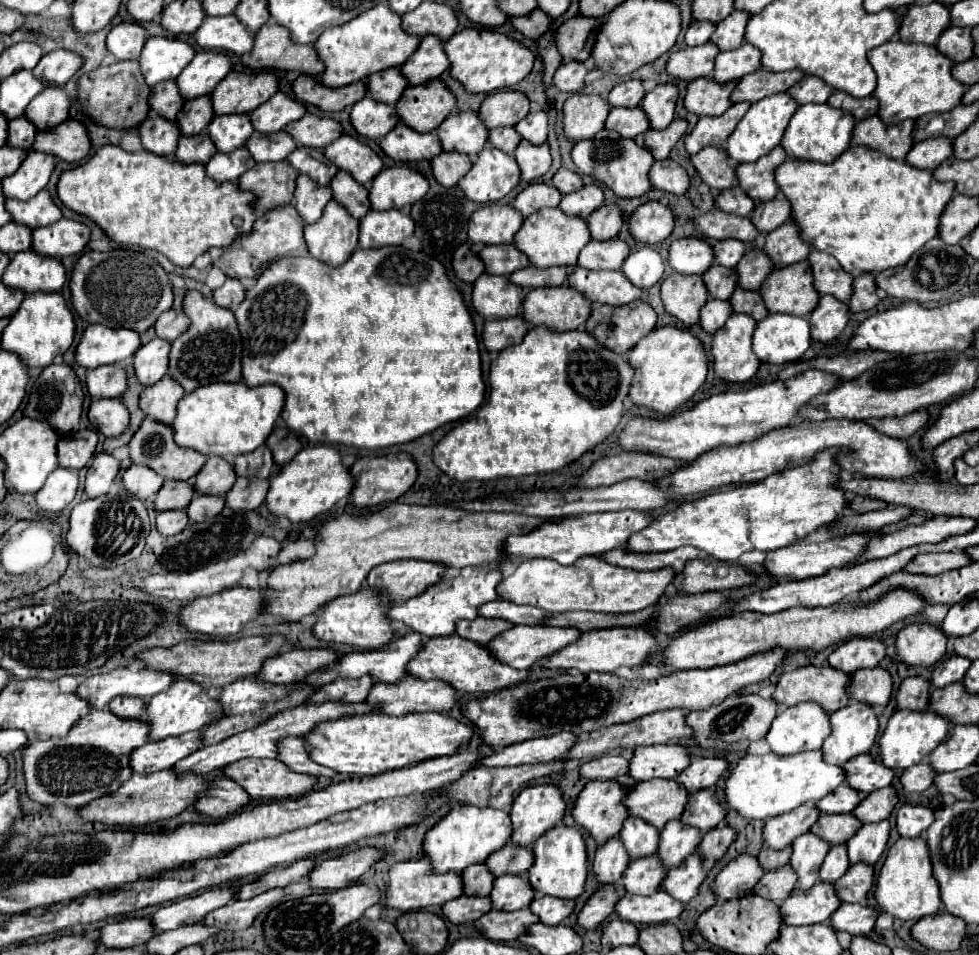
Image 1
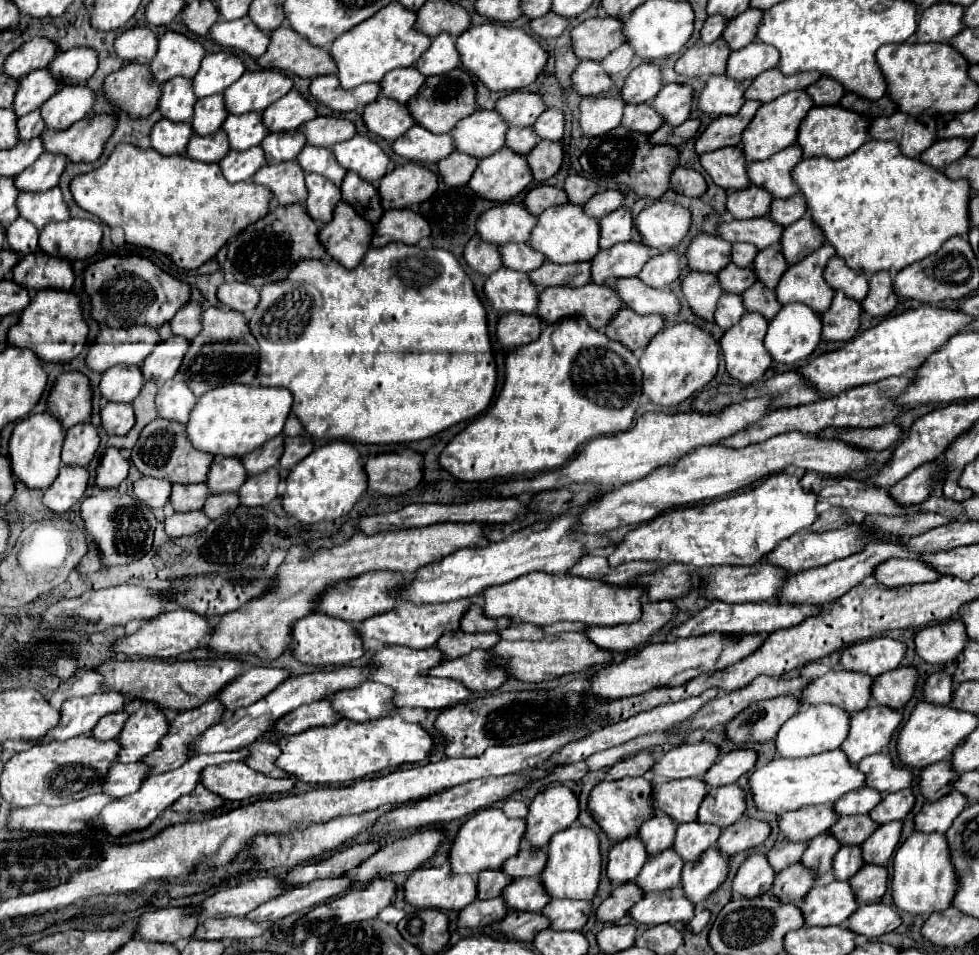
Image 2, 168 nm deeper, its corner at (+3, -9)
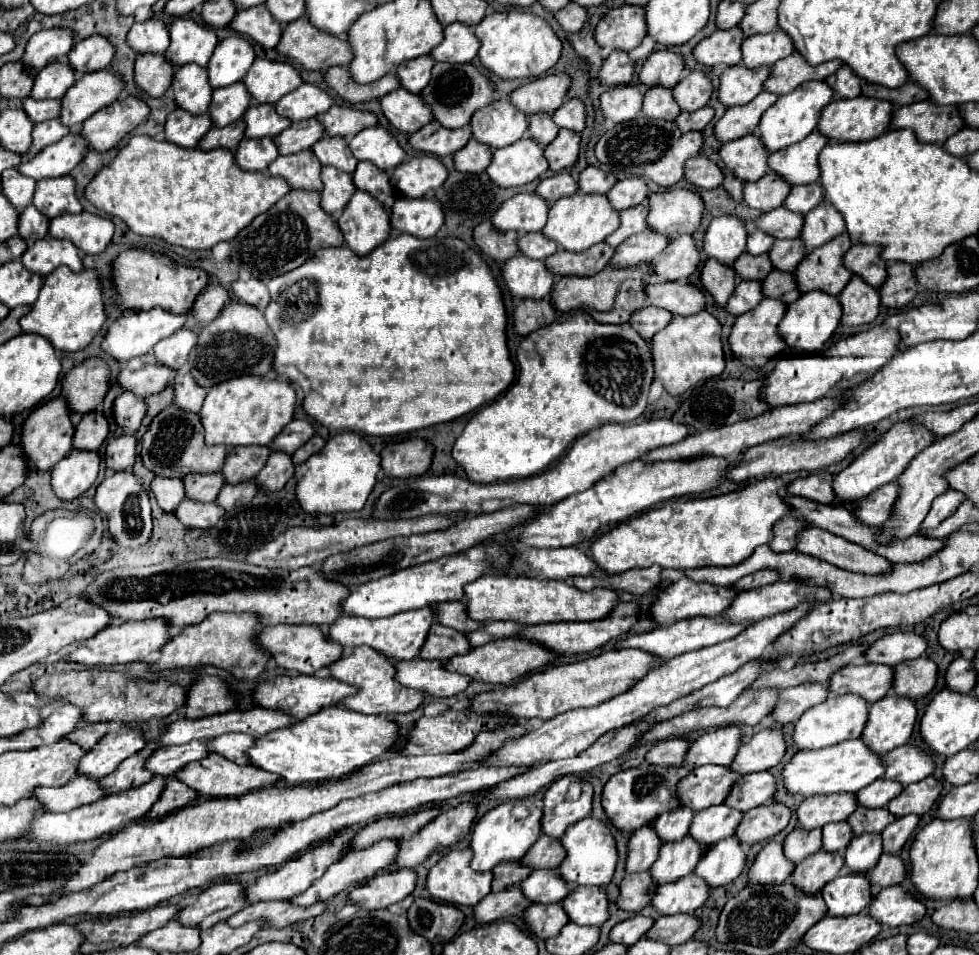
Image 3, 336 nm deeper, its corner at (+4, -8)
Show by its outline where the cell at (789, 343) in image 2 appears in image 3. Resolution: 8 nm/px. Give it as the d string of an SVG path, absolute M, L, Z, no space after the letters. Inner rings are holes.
M810 291L800 295L798 301L786 307L786 313L778 323L778 335L788 347L812 353L822 349L822 345L830 339L830 335L838 327L838 321L840 321L840 303L836 301L836 297L830 297L820 291Z

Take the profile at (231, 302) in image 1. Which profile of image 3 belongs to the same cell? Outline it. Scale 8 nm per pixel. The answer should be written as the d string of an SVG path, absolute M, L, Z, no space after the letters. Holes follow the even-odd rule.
M248 279L248 281L234 281L232 283L232 295L248 305L254 305L256 309L266 309L266 305L270 303L270 295L268 289L262 281L258 279Z

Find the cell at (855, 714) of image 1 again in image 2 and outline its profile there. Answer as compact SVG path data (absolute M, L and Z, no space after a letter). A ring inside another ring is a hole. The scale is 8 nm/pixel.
M871 702L865 710L853 714L851 734L847 736L847 742L843 742L841 750L851 758L851 762L859 764L865 756L877 754L889 746L901 720L901 710Z

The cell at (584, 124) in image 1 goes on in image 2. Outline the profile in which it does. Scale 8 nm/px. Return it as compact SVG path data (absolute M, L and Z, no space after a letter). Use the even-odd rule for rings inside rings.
M587 96L581 102L581 128L585 134L599 136L621 124L625 102L621 98Z

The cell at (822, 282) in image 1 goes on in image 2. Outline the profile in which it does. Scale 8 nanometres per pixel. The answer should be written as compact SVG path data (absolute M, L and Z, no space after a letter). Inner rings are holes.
M839 256L831 258L831 262L827 264L825 278L827 278L827 284L831 284L833 290L841 288L845 294L849 294L855 300L863 300L869 292L869 280L867 280L865 272L849 268L845 264L845 260L839 258Z

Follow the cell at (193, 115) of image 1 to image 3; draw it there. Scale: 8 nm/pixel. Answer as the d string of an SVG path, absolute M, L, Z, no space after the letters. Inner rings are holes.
M234 83L230 87L214 89L212 101L208 107L208 115L214 127L224 127L242 117L242 113L250 105L250 95L242 83Z

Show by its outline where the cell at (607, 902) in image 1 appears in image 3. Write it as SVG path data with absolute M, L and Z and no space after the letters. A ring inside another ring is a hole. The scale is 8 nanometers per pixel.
M632 873L626 875L622 879L620 885L620 897L616 901L616 905L624 911L640 911L642 907L646 907L652 899L656 891L656 883L652 881L652 877L648 873Z

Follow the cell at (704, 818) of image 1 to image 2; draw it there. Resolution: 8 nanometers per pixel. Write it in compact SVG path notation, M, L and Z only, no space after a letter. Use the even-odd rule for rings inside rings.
M739 784L711 788L699 808L699 822L711 822L725 828L737 822L745 810L745 790Z

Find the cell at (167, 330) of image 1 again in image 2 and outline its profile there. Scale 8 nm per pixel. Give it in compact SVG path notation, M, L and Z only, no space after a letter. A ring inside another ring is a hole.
M197 302L185 304L185 306L175 314L175 318L171 320L173 334L185 336L185 338L193 340L195 334L201 332L201 312L203 312L203 306L201 306L201 304L197 304Z

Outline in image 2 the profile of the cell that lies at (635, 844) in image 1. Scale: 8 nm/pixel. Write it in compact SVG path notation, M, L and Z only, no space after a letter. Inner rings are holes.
M663 812L643 822L643 826L639 828L639 836L647 846L647 854L653 856L671 848L675 840L675 830L677 830L677 822Z

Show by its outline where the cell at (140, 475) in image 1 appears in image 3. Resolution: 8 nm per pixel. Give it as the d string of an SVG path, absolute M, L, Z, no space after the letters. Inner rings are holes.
M154 477L150 483L150 491L154 493L158 505L164 511L174 511L184 495L184 483L180 479L168 479L168 477Z

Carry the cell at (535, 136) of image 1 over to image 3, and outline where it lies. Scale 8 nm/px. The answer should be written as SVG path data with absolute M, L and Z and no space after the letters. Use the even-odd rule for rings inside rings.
M570 99L566 101L560 109L556 109L552 113L554 123L560 129L570 129L570 131L582 131L584 129L584 121L586 121L586 111L584 111L584 103L580 99Z

